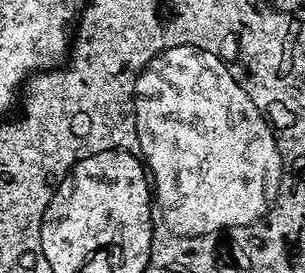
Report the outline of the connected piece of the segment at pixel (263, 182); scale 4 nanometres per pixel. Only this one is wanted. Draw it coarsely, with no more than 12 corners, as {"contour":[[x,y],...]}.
{"contour":[[213,56],[134,79],[148,208],[187,239],[262,219],[278,147]]}

